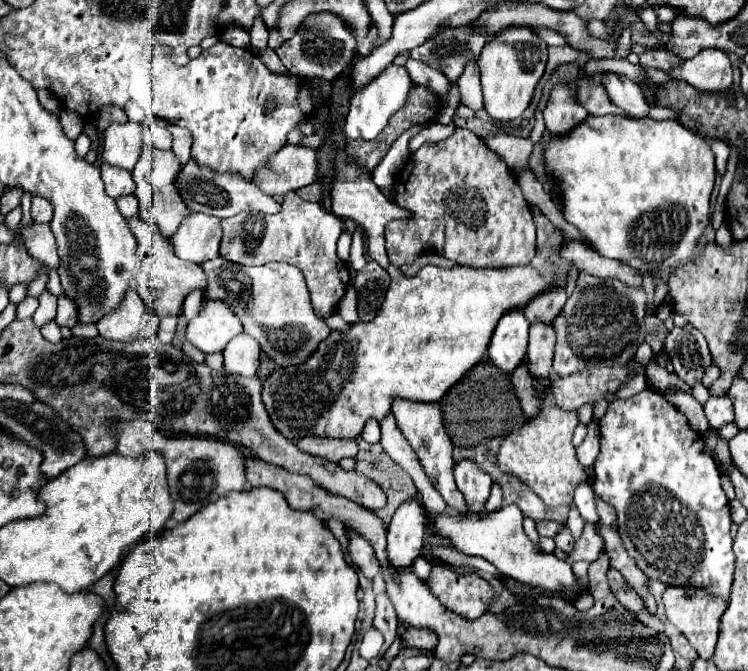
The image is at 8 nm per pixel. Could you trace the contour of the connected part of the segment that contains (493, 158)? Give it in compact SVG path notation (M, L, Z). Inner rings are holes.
M458 127L448 139L422 145L412 153L394 189L394 203L412 213L409 220L386 225L386 249L394 267L412 265L428 249L472 267L526 265L536 253L532 211L514 173L466 127Z

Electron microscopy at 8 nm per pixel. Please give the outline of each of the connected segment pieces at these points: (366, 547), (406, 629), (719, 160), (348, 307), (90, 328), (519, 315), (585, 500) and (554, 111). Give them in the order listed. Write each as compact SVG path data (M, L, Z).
M346 527L346 535L348 535L348 553L350 553L352 563L368 579L374 579L380 573L380 561L376 559L372 545L364 537L360 537L356 531L348 529L348 527Z
M398 623L398 637L402 639L402 647L420 649L420 651L436 649L436 633L432 633L430 629L416 629L412 625Z
M712 139L712 151L716 155L716 167L718 167L718 171L724 173L726 165L728 165L728 159L730 159L730 145L724 143L724 141Z
M352 285L348 287L344 299L340 301L340 305L338 305L338 313L340 313L350 325L354 325L354 323L360 321L360 319L358 319L358 309L356 309L356 293L354 293Z
M77 323L72 329L71 333L74 337L89 339L99 334L95 324L80 324Z
M514 309L506 313L492 335L488 347L488 361L494 363L504 373L512 375L512 371L524 361L528 347L528 329L530 323L524 317L524 311Z
M588 483L578 485L574 491L574 503L580 511L580 515L584 517L586 523L596 523L598 521L598 513L596 513L596 499L594 499L594 491Z
M564 83L554 85L550 99L548 99L548 105L544 109L546 129L550 129L552 135L568 133L586 115L588 115L588 111L580 105L576 93L570 91L568 85L564 85Z

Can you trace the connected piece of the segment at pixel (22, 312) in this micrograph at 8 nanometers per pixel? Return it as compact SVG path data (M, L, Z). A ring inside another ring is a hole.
M27 296L23 301L17 305L16 319L24 319L31 317L38 307L38 300L36 298Z

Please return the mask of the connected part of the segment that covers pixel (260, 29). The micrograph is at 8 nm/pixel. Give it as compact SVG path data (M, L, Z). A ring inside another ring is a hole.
M256 19L254 25L250 27L250 41L254 49L264 49L268 47L268 29L262 23L262 19Z

